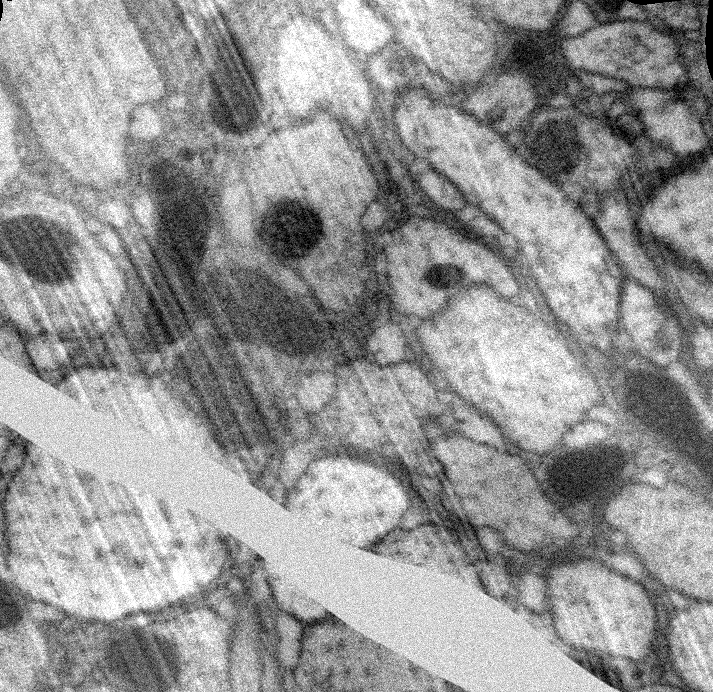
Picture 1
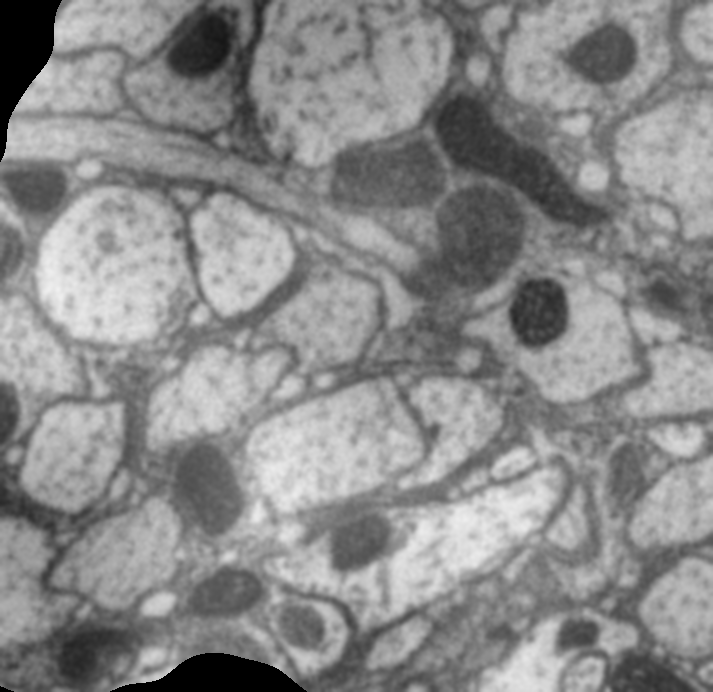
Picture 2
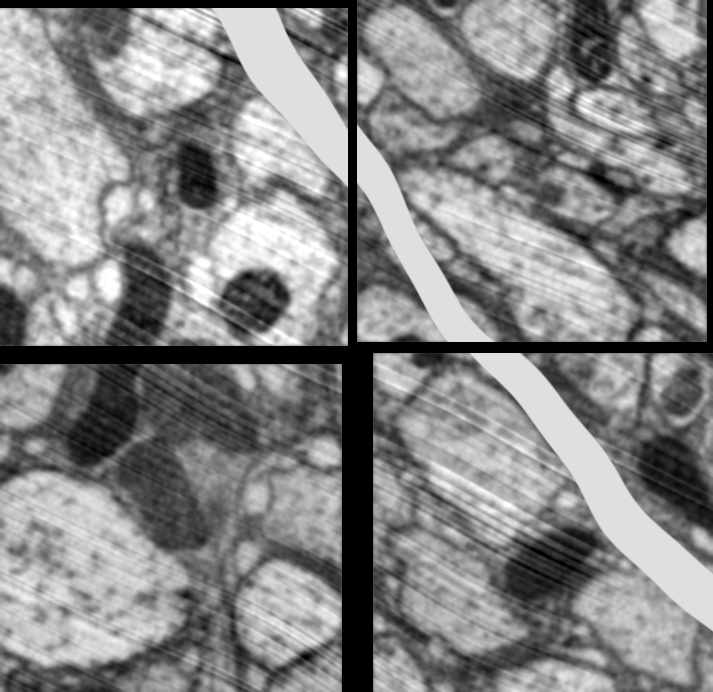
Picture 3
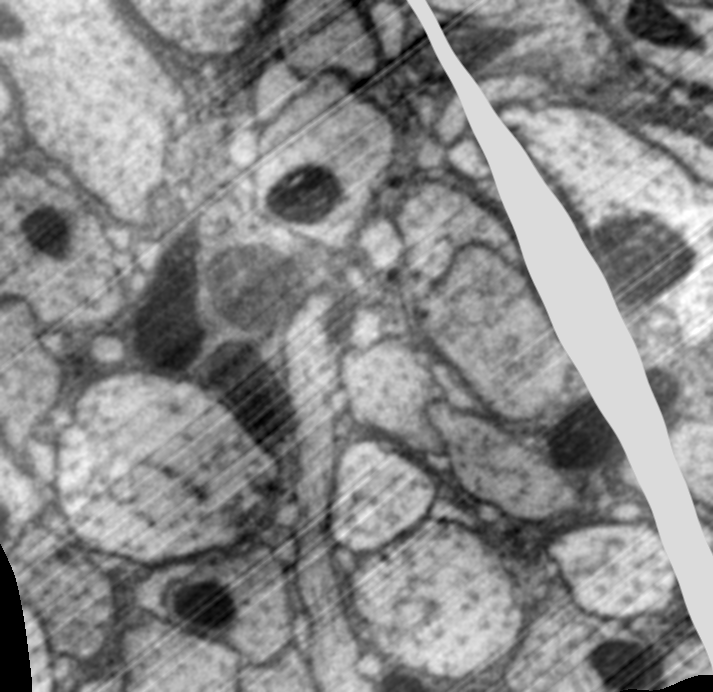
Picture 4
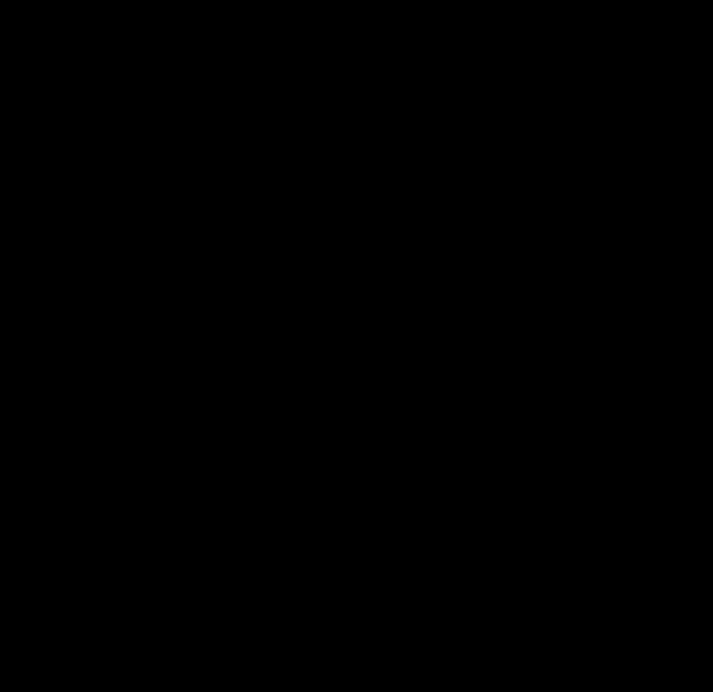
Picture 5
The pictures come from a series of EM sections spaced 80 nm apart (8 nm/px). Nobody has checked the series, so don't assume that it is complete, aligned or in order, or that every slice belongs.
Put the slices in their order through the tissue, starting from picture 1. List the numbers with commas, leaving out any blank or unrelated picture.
1, 3, 2, 4

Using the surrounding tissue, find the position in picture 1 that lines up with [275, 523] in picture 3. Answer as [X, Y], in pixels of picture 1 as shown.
[331, 415]

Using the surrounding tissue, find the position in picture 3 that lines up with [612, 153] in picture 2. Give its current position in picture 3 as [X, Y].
[81, 271]

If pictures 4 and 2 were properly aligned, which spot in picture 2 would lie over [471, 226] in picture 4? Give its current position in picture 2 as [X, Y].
[454, 445]

